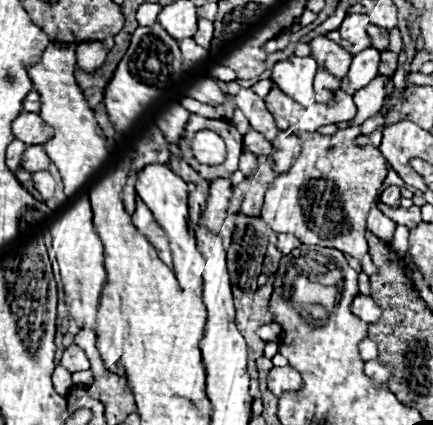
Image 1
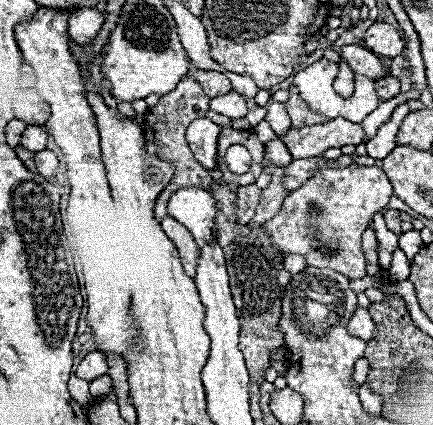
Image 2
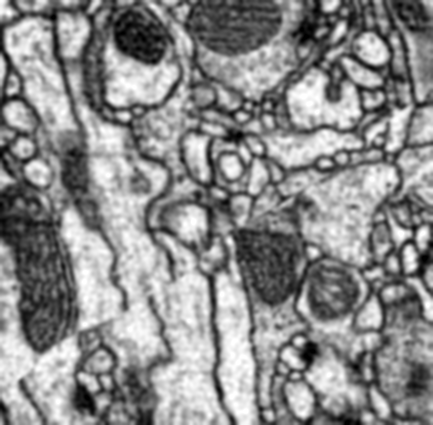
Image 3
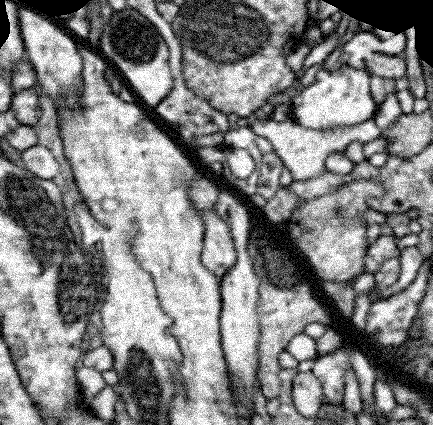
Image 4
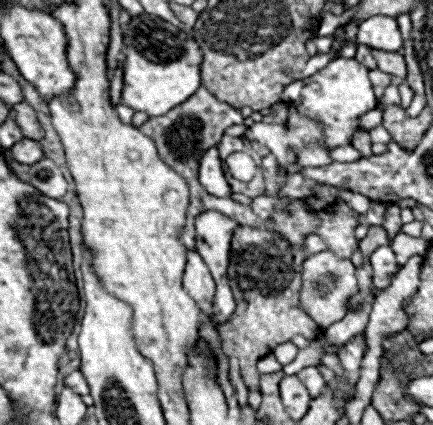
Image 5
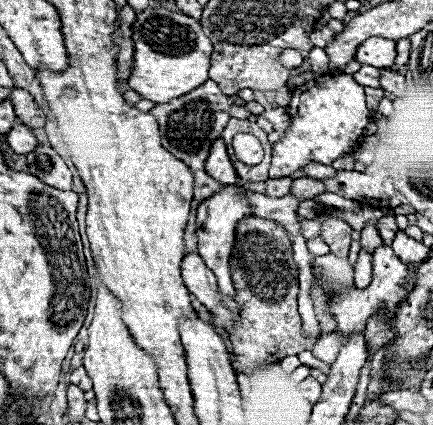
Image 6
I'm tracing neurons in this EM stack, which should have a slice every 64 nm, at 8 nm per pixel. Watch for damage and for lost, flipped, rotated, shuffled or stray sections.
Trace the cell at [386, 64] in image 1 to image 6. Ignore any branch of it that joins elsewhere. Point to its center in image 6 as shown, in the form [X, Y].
[374, 96]

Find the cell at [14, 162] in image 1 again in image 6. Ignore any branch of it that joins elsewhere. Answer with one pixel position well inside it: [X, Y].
[5, 117]

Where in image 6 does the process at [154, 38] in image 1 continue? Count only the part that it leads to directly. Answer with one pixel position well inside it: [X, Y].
[174, 57]

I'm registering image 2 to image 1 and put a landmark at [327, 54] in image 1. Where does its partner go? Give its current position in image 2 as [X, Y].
[348, 60]

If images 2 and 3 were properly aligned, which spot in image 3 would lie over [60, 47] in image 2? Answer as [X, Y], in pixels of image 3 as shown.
[48, 55]

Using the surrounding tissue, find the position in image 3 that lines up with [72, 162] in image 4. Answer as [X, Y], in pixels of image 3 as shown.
[68, 176]

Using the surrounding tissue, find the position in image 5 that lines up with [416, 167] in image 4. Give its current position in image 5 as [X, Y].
[417, 156]

